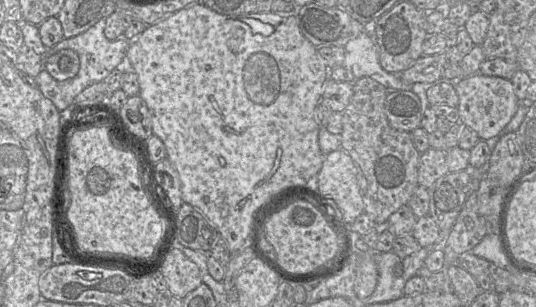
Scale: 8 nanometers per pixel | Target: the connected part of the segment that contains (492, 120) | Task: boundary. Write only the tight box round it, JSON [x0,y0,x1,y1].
[454,72,519,141]

